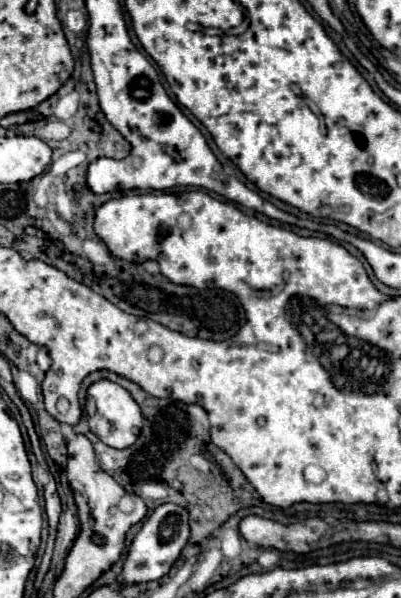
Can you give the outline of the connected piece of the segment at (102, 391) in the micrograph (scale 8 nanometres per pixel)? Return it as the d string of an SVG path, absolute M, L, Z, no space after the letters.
M99 380L87 390L87 414L91 432L111 448L129 448L135 444L143 426L143 416L137 402L125 388L109 380Z

